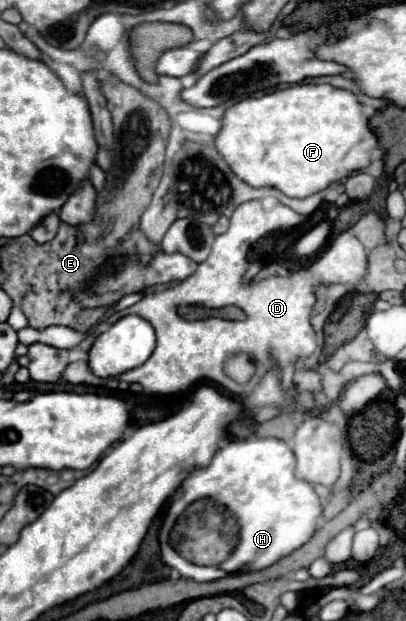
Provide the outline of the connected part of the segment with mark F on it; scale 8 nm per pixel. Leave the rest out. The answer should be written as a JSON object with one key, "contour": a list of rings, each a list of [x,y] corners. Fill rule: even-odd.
{"contour":[[[349,75],[319,77],[315,81],[329,85],[295,85],[289,89],[273,91],[263,97],[247,97],[225,111],[223,129],[217,135],[215,145],[241,181],[245,181],[251,187],[275,187],[283,191],[287,197],[303,199],[371,165],[371,155],[375,153],[375,149],[379,149],[379,139],[375,131],[369,127],[369,119],[363,115],[361,103],[371,105],[375,109],[383,109],[387,101],[361,93],[355,79],[351,79]]]}

